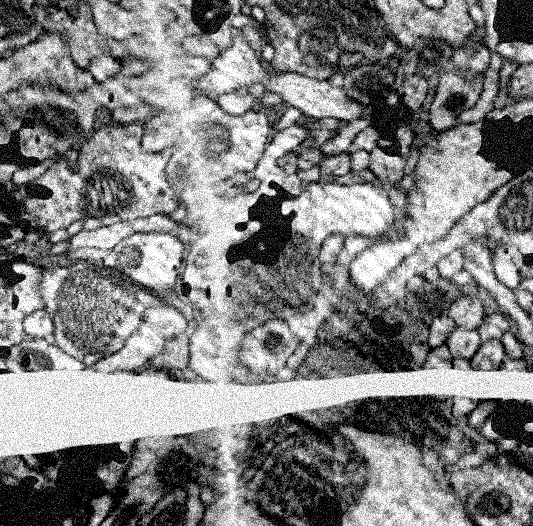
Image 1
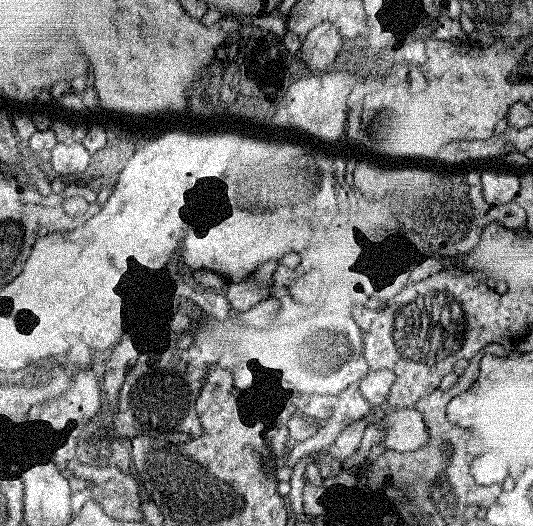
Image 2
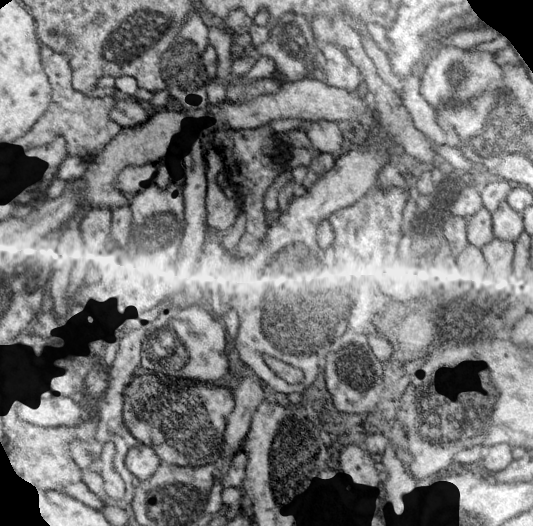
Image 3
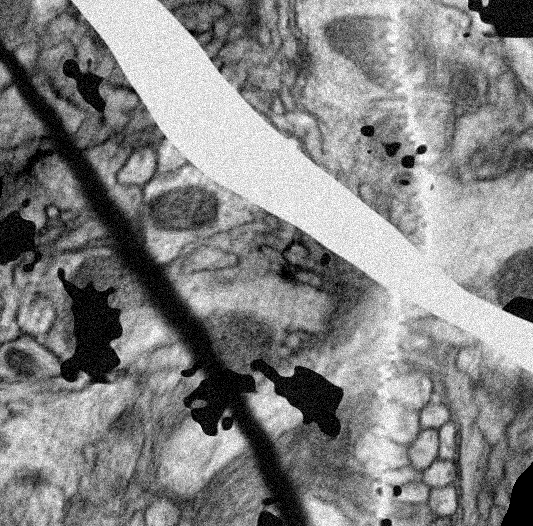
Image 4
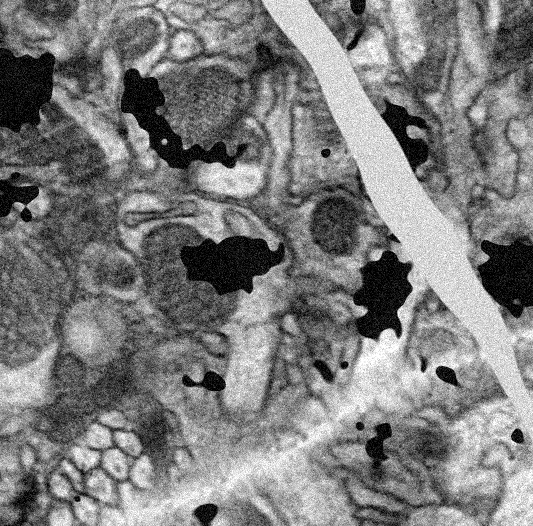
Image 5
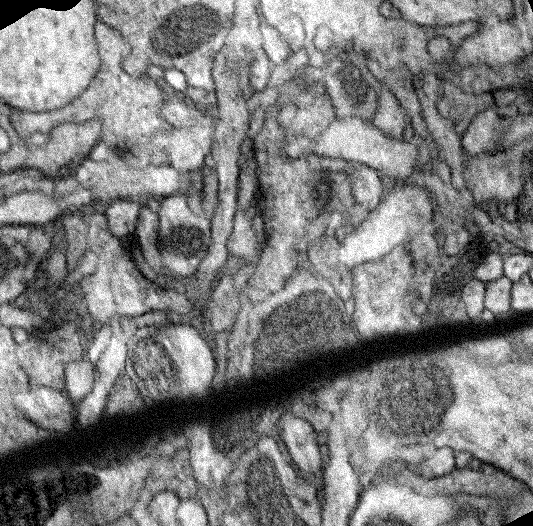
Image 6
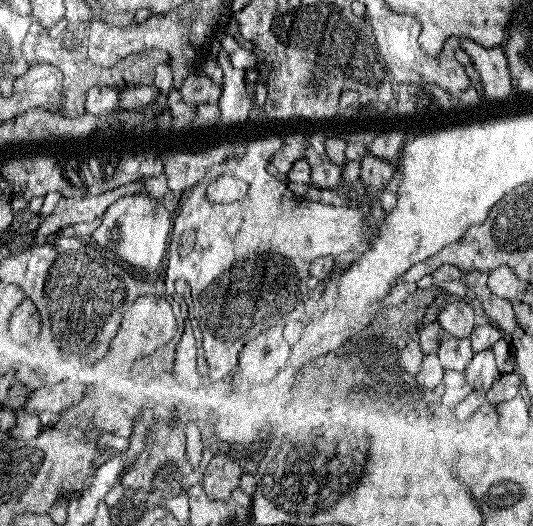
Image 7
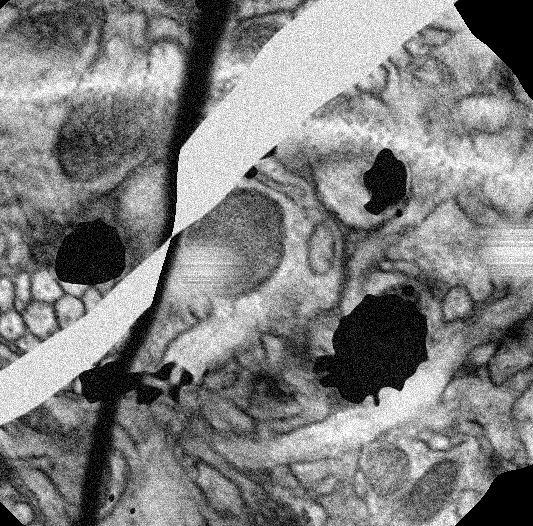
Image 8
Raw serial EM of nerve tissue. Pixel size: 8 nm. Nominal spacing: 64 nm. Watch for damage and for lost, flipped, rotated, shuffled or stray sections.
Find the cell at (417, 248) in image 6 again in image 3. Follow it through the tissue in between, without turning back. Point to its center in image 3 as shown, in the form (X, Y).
(391, 176)

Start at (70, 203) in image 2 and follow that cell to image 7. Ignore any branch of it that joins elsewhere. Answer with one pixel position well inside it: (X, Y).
(444, 273)

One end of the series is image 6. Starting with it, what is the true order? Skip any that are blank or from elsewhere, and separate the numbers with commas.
6, 3, 8, 5, 1, 7, 4, 2

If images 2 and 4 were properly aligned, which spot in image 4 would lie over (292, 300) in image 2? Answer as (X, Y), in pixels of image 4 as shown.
(219, 250)

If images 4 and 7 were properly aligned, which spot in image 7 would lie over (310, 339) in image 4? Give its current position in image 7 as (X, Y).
(333, 261)

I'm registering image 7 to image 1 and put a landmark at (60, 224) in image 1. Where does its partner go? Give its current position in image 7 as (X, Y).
(44, 188)

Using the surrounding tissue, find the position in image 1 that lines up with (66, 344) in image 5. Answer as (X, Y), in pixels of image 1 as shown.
(346, 421)

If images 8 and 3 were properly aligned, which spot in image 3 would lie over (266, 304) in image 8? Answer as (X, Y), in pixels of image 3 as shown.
(268, 238)

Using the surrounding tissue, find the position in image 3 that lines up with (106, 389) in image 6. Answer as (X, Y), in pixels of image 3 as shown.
(126, 382)

